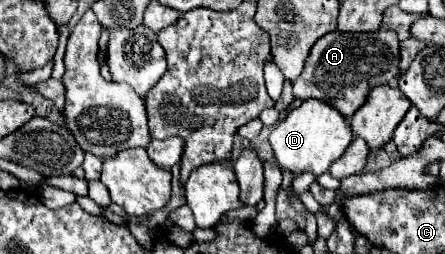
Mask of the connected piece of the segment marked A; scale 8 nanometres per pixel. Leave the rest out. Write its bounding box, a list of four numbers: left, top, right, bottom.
[293,28,399,120]

